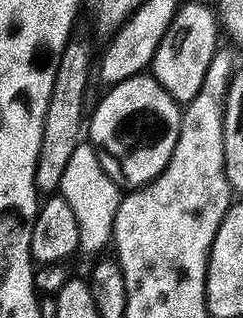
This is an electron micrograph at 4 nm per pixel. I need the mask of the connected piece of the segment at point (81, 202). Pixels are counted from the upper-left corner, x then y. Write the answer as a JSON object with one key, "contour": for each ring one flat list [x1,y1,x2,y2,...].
{"contour":[[80,142,76,150,72,150,72,158,64,170,64,178,60,178,58,192,72,206,72,214,76,214,76,226,80,230,78,247,84,253,98,252,111,243,116,222,116,210,120,206,123,193,119,184,100,166,100,158,93,144]]}

